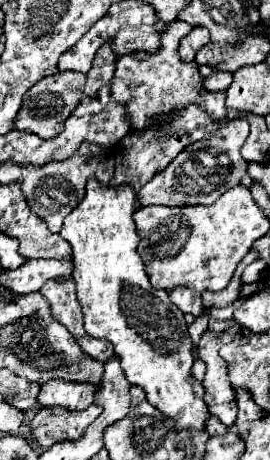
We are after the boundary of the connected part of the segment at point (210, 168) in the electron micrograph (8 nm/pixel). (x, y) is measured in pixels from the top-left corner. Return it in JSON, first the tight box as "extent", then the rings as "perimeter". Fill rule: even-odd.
{"extent":[141,119,249,205],"perimeter":[[[239,119],[225,123],[215,135],[209,139],[201,139],[189,147],[185,147],[159,175],[155,175],[141,191],[141,205],[211,205],[217,201],[227,189],[241,183],[247,175],[249,163],[241,157],[241,141],[237,135]]]}

